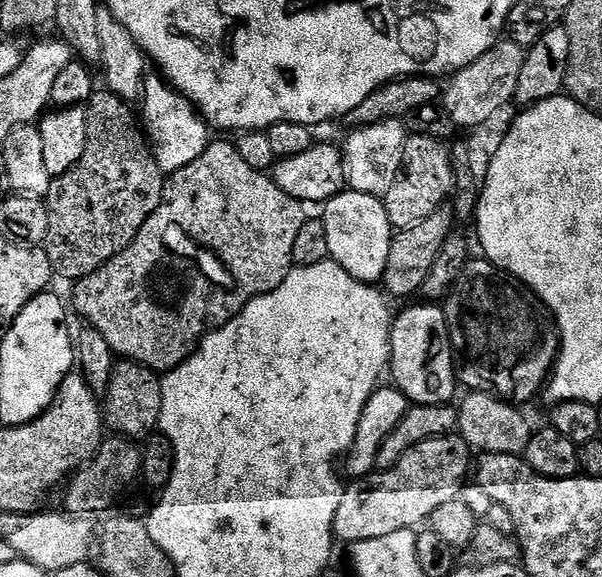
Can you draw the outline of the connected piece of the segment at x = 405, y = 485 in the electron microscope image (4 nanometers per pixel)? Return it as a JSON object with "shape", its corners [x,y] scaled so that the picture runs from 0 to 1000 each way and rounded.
{"shape":[[[739,756],[736,759],[716,759],[701,769],[688,769],[661,804],[654,804],[645,815],[625,815],[608,823],[580,834],[571,842],[568,873],[561,873],[561,887],[555,887],[551,924],[573,943],[586,943],[595,938],[621,936],[623,931],[645,929],[650,924],[666,924],[709,906],[714,887],[728,880],[741,867],[759,861],[766,842],[772,841],[781,821],[781,801],[777,808],[777,787],[781,775],[762,756]]]}

